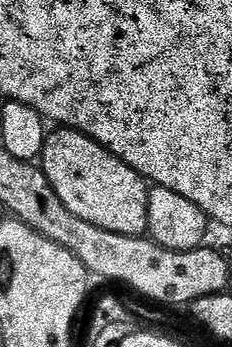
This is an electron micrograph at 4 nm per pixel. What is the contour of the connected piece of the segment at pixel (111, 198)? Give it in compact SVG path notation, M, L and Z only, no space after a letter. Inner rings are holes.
M70 127L51 130L46 137L40 166L52 189L56 189L56 197L60 197L60 201L64 201L76 217L88 221L88 225L121 235L142 237L149 232L150 187L146 180L84 132L74 131Z

